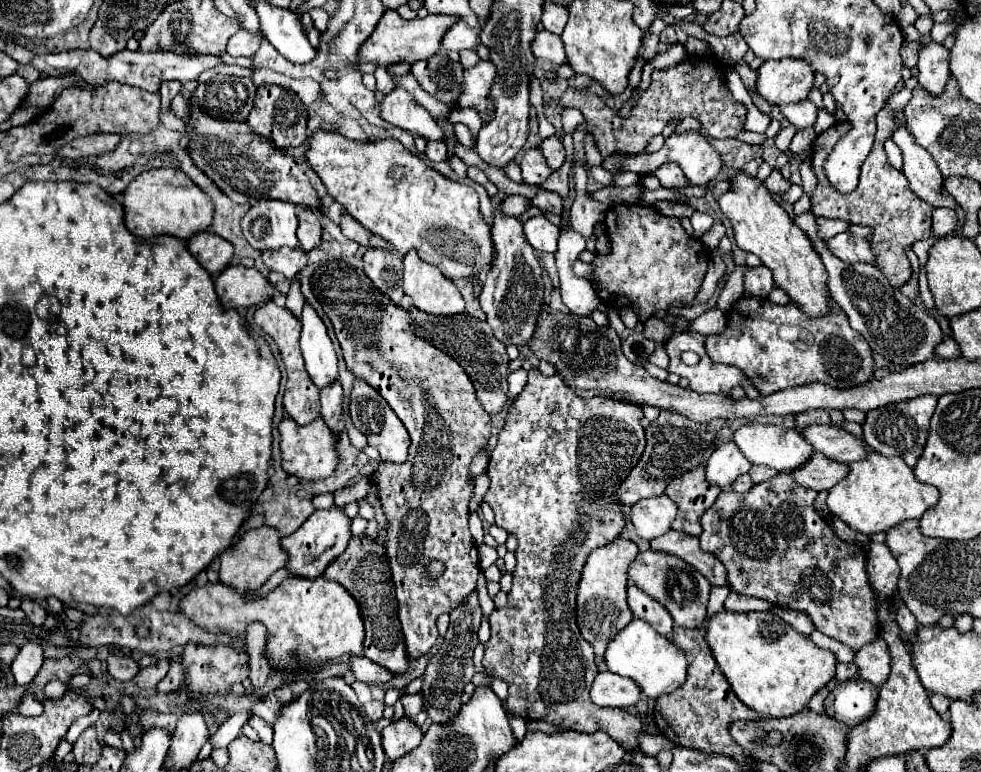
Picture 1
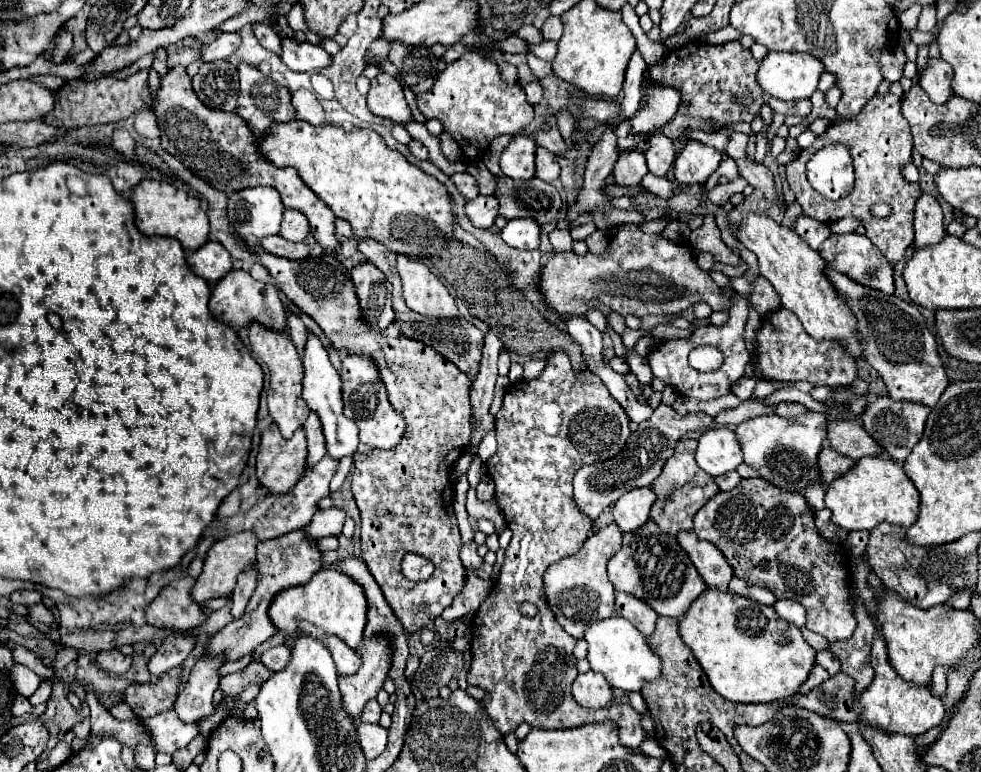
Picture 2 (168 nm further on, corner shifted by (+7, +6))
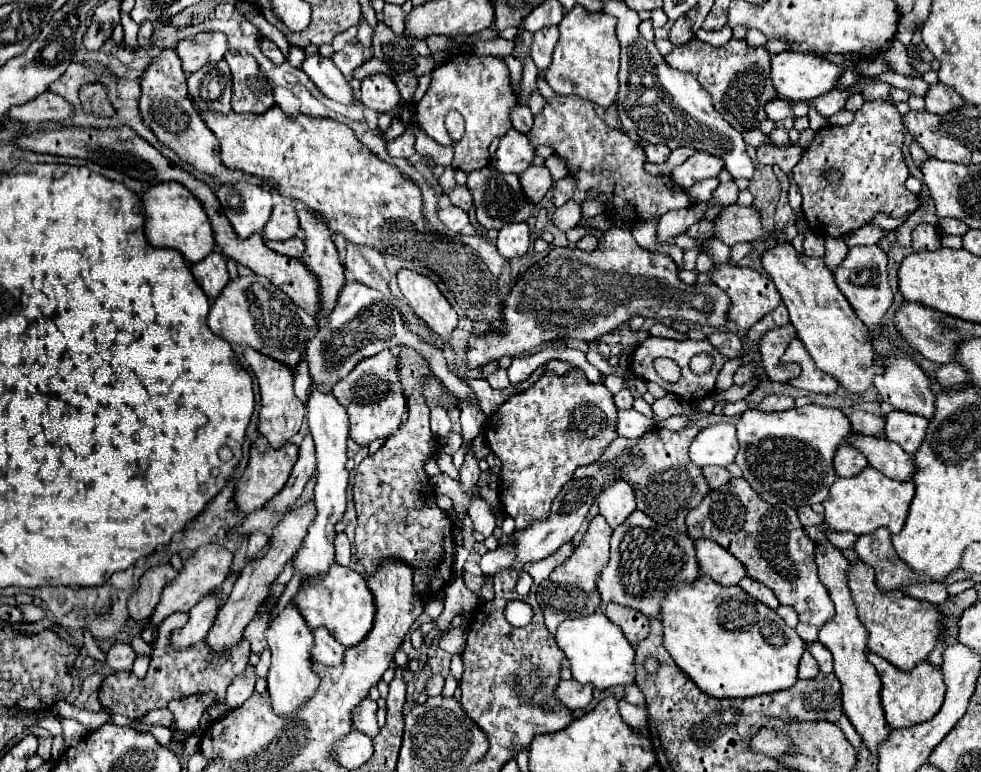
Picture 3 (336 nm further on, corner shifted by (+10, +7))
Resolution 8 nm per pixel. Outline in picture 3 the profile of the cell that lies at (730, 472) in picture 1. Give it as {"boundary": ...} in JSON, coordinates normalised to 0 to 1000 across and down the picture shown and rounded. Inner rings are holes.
{"boundary":[[[733,547],[717,554],[713,565],[704,573],[702,591],[710,604],[741,604],[749,596],[753,573],[749,565],[749,552],[743,547]]]}

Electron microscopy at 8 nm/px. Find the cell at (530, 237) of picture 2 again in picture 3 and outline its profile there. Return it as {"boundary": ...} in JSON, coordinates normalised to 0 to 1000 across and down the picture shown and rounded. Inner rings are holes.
{"boundary":[[[525,288],[515,290],[515,295],[509,298],[505,319],[513,334],[525,334],[533,332],[539,324],[539,316],[539,293],[535,288]]]}

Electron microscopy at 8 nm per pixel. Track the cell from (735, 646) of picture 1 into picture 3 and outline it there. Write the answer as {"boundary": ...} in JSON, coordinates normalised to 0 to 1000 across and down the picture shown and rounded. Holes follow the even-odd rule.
{"boundary":[[[713,746],[706,754],[694,754],[686,759],[674,780],[676,806],[676,837],[684,847],[690,865],[702,876],[715,896],[727,904],[761,904],[780,896],[800,894],[812,881],[812,863],[821,845],[821,834],[804,813],[790,790],[782,788],[774,777],[768,777],[753,759],[735,759],[723,746]]]}

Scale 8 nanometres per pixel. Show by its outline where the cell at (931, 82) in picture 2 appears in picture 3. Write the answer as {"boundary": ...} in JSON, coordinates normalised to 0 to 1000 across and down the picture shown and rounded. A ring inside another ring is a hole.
{"boundary":[[[957,106],[957,109],[949,111],[949,117],[947,117],[945,127],[943,127],[943,135],[945,135],[945,145],[961,150],[961,148],[965,148],[969,142],[980,140],[984,135],[984,130],[971,114]]]}

